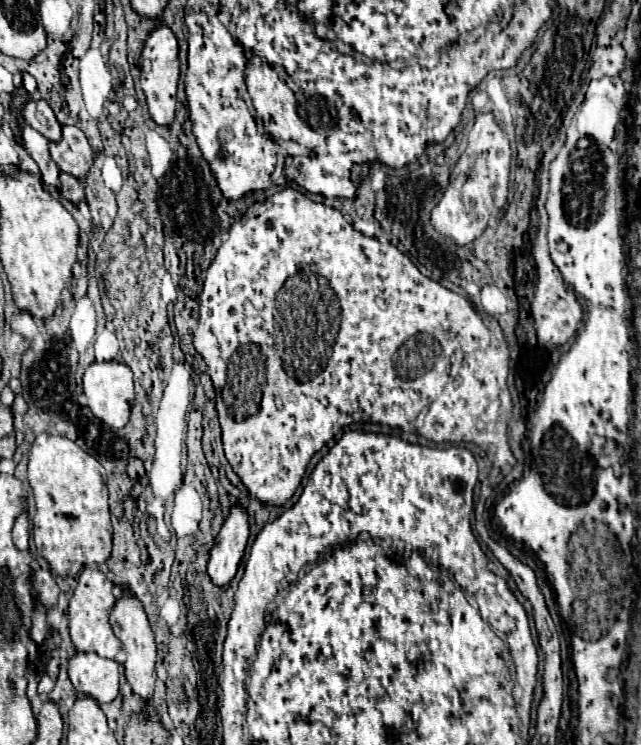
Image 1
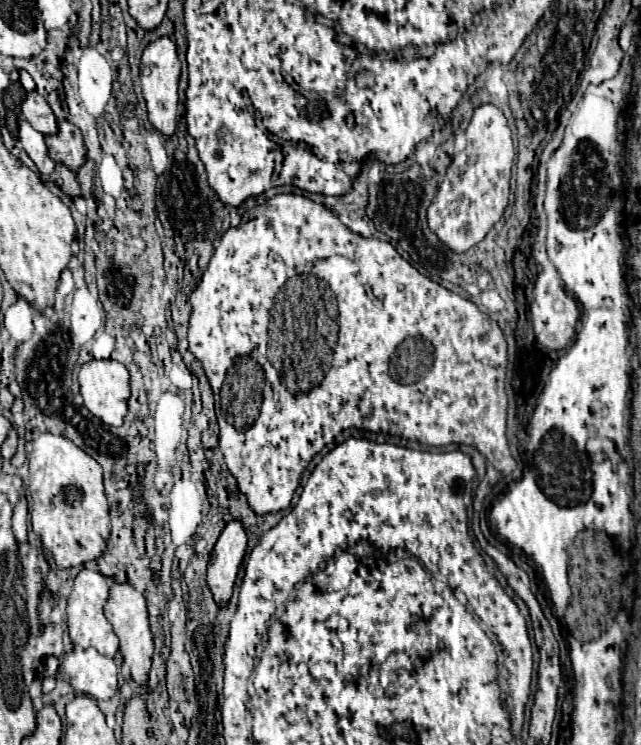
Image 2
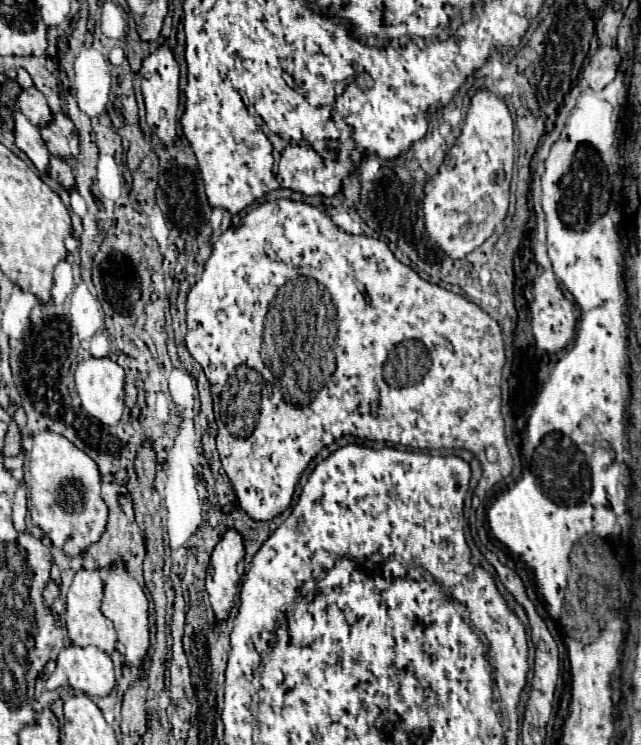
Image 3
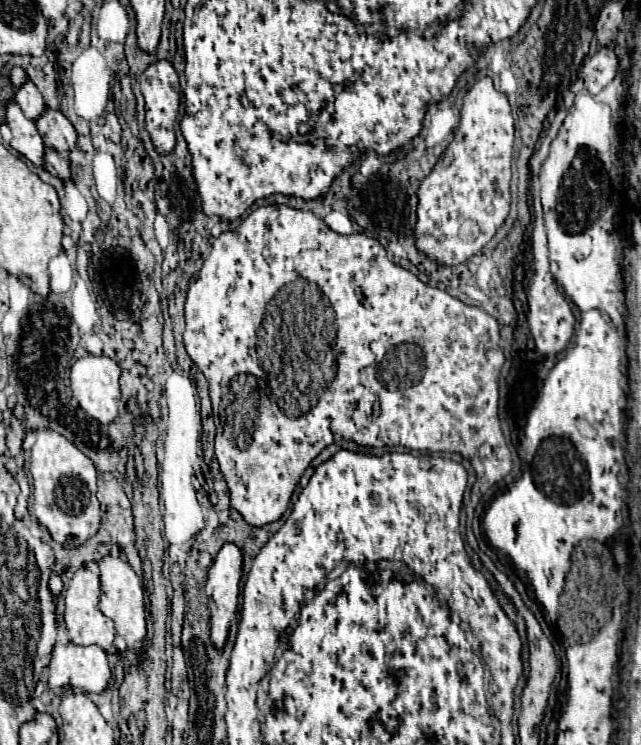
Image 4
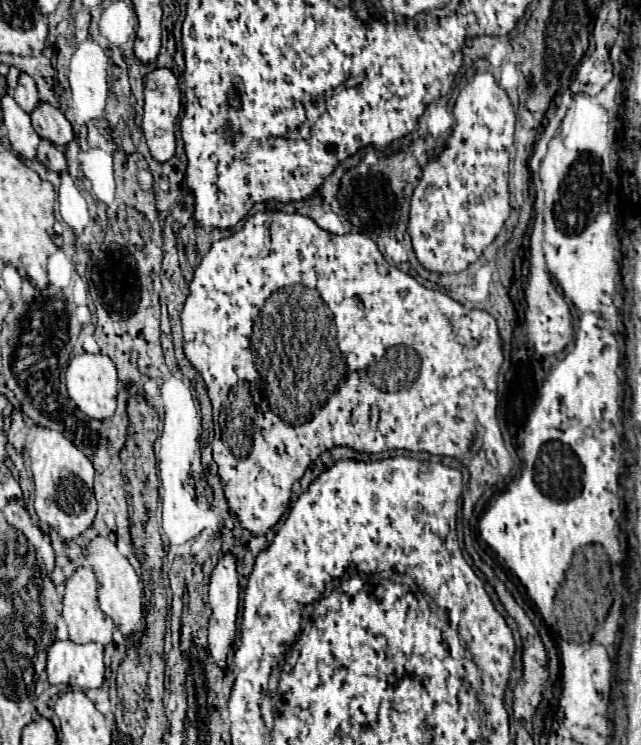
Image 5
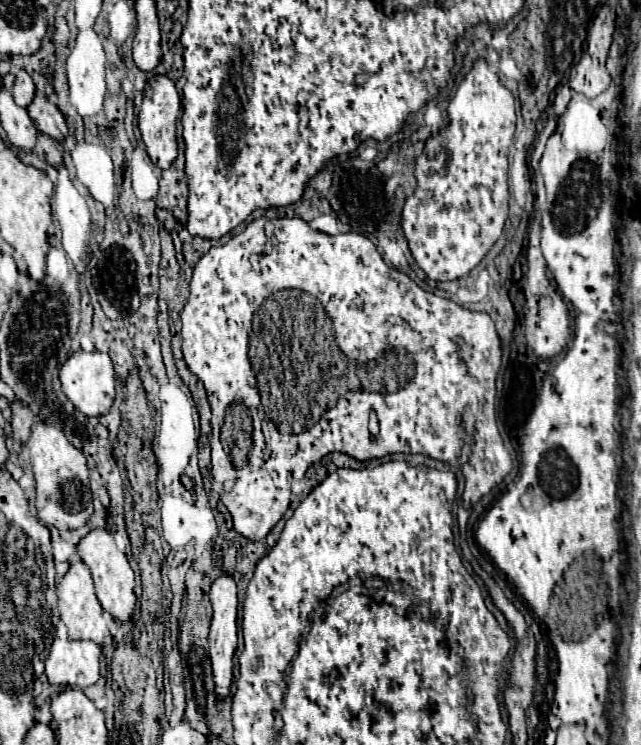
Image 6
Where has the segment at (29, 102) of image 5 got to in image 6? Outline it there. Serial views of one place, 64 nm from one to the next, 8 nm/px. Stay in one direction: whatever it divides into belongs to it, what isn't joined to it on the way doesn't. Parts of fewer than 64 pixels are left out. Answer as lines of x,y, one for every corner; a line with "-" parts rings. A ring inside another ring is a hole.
16,70
16,82
14,82
14,88
12,88
12,96
14,96
16,104
26,108
32,102
32,98
34,98
34,90
36,88
34,88
34,82
28,76
28,72

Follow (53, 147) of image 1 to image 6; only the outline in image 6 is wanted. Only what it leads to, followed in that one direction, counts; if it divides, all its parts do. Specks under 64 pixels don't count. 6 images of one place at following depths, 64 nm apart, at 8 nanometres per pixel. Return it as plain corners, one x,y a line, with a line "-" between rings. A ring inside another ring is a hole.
36,96
32,100
32,104
28,106
28,114
34,122
34,126
38,128
38,132
48,134
50,138
54,138
56,142
62,142
68,134
68,124
66,118
62,116
62,112
50,104
46,98

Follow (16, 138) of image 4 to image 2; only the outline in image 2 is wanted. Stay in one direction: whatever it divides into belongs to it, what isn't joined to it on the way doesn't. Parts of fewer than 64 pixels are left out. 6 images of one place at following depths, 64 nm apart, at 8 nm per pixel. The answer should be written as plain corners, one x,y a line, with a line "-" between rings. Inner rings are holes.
20,120
18,124
18,140
24,146
24,150
28,152
28,156
34,160
34,164
38,166
40,174
44,180
50,180
54,174
54,160
48,156
46,150
46,142
44,142
44,134
38,134
26,120

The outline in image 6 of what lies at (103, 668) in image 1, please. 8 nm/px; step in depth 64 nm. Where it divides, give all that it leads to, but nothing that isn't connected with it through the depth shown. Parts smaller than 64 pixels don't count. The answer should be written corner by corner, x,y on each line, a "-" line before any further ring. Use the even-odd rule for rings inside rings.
56,638
46,658
46,676
50,684
86,688
100,678
102,648
94,642

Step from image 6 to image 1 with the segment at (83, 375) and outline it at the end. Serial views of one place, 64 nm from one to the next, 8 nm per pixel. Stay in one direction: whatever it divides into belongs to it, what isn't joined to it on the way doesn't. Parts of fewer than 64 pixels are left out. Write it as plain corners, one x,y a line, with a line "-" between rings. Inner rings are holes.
116,360
94,362
84,372
84,394
88,398
88,408
96,418
100,418
110,428
124,428
130,420
130,410
134,402
134,380
132,370

